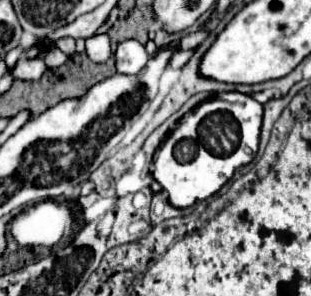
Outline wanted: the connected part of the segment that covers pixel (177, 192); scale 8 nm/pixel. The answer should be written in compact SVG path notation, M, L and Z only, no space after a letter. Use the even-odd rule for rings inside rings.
M221 93L205 103L201 103L197 109L187 113L185 121L173 131L173 135L161 145L161 149L155 155L153 161L153 177L169 195L169 203L173 207L185 209L195 205L197 201L203 201L211 195L215 195L231 177L233 173L251 163L251 159L257 153L259 147L259 131L261 131L261 119L263 119L263 105L257 103L253 97L243 93Z

